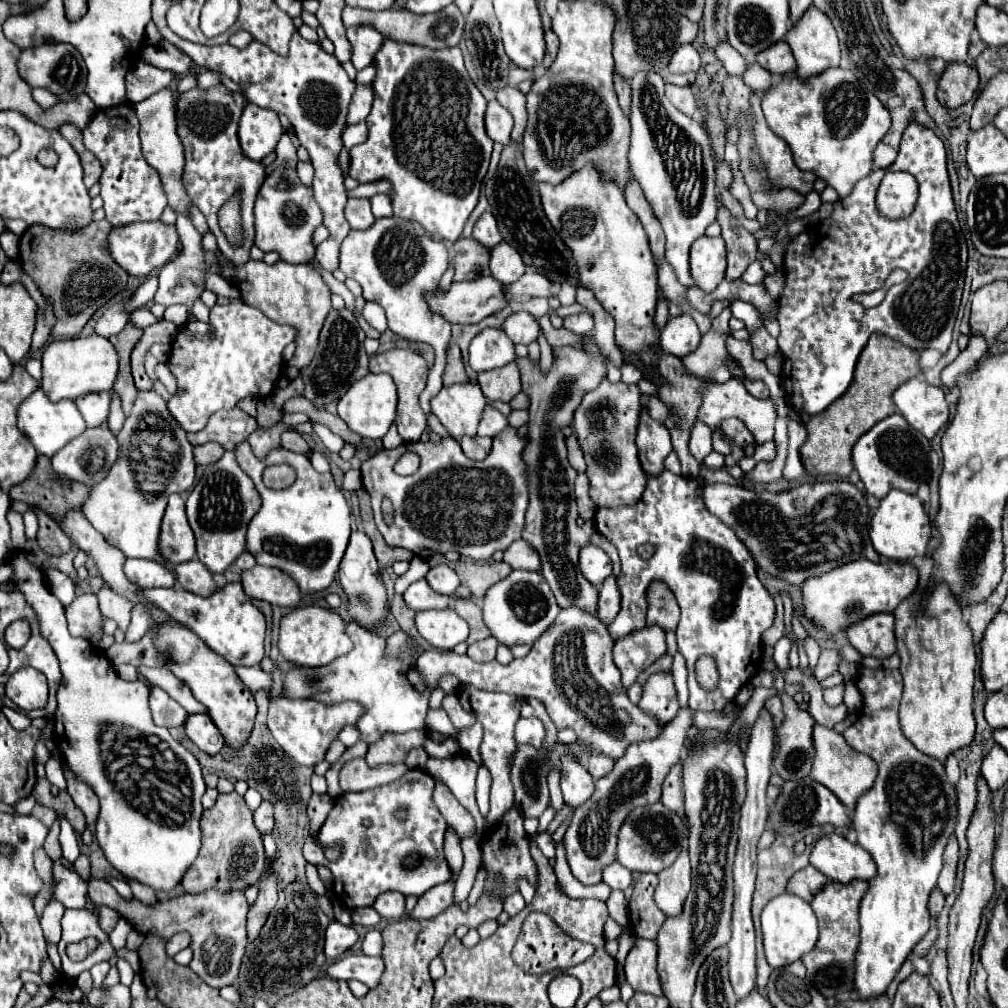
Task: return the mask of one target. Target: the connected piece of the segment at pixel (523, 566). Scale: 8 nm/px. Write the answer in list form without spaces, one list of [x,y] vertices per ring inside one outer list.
[[[516,540],[504,550],[504,562],[520,570],[540,570],[540,556],[526,540]]]

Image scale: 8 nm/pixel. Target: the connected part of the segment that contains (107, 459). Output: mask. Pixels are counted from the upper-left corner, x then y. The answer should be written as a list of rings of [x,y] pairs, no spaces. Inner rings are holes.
[[[102,424],[100,428],[88,428],[84,436],[78,436],[76,440],[72,440],[72,444],[66,444],[56,456],[52,456],[52,470],[60,478],[68,478],[72,482],[80,482],[92,488],[100,480],[104,480],[116,458],[118,458],[118,442],[114,434],[108,430],[108,424]]]

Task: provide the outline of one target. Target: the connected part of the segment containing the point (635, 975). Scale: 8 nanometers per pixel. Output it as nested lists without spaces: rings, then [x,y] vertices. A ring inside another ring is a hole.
[[[638,938],[634,948],[628,952],[624,972],[626,972],[626,980],[632,984],[636,992],[650,992],[662,996],[662,988],[656,972],[656,954],[658,954],[656,942],[644,938]]]

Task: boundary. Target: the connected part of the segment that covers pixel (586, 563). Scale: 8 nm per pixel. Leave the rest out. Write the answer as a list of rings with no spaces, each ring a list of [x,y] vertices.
[[[586,544],[580,550],[580,570],[584,578],[590,580],[590,584],[600,588],[602,582],[612,574],[612,562],[602,548]]]

